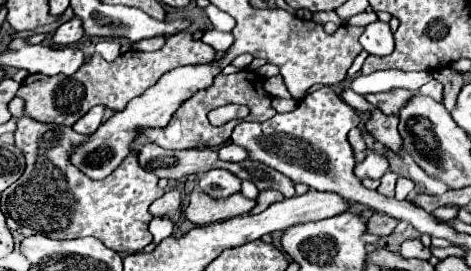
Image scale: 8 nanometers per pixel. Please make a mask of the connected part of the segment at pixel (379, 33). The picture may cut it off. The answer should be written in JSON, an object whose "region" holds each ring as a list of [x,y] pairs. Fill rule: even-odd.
{"region":[[[374,21],[364,27],[364,33],[360,35],[360,45],[372,53],[372,55],[388,55],[394,47],[394,37],[390,31],[390,25],[384,21]]]}

